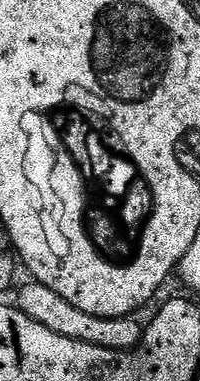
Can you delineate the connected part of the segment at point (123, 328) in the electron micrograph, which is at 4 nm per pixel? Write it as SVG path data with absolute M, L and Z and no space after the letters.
M30 280L22 291L17 291L16 305L36 324L44 324L48 332L56 332L56 336L68 336L68 340L80 340L88 344L103 346L109 350L133 350L142 341L143 323L137 317L129 318L105 318L104 316L92 316L88 312L80 312L80 308L72 308L64 296L56 296L52 288L44 288L44 284Z

